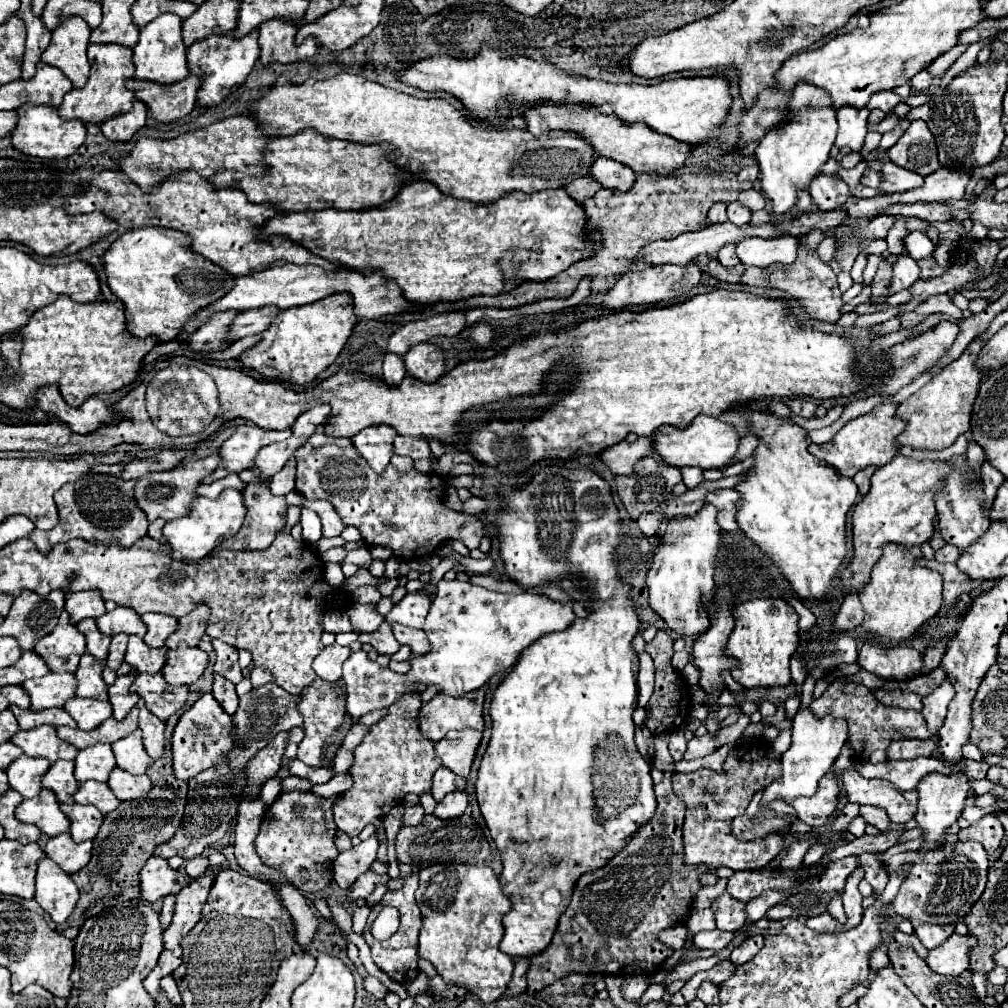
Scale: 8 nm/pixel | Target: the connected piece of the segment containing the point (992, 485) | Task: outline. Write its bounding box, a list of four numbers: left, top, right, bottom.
[981,461,1005,507]

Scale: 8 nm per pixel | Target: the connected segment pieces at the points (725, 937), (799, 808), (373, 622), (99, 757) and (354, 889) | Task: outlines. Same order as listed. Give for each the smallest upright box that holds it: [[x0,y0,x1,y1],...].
[[693,929,735,951],[791,769,839,827],[349,605,385,631],[75,743,115,781],[347,871,387,901]]

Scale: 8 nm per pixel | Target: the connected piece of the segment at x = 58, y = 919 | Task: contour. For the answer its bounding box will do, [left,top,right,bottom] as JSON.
[35,857,79,925]

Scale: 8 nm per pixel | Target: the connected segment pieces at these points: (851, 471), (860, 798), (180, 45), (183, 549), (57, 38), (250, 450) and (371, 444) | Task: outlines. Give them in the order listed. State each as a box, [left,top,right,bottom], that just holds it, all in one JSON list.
[[809,401,905,477],[841,769,917,823],[133,13,187,85],[163,489,245,561],[41,17,91,89],[203,423,291,483],[351,425,397,473]]

